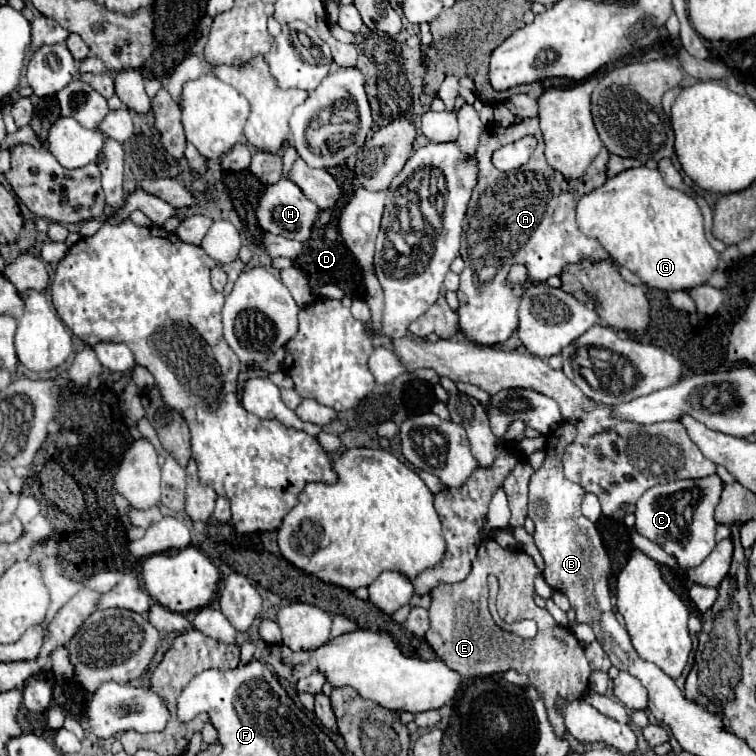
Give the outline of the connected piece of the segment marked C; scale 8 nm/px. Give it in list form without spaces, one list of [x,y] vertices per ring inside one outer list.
[[[713,474],[697,480],[675,480],[661,486],[649,488],[637,502],[635,510],[635,530],[659,544],[667,554],[677,560],[681,572],[687,572],[699,566],[715,548],[715,528],[717,522],[713,518],[715,506],[719,504],[725,482]]]

